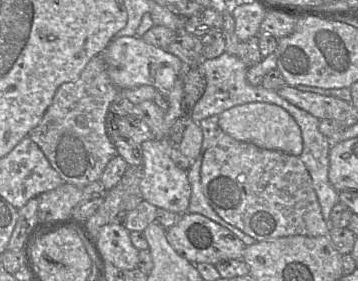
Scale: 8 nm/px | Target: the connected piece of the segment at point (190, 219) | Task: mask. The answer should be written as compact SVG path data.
M185 212L177 222L166 229L166 238L172 248L190 263L216 265L224 260L242 259L244 243L232 232L199 213Z

